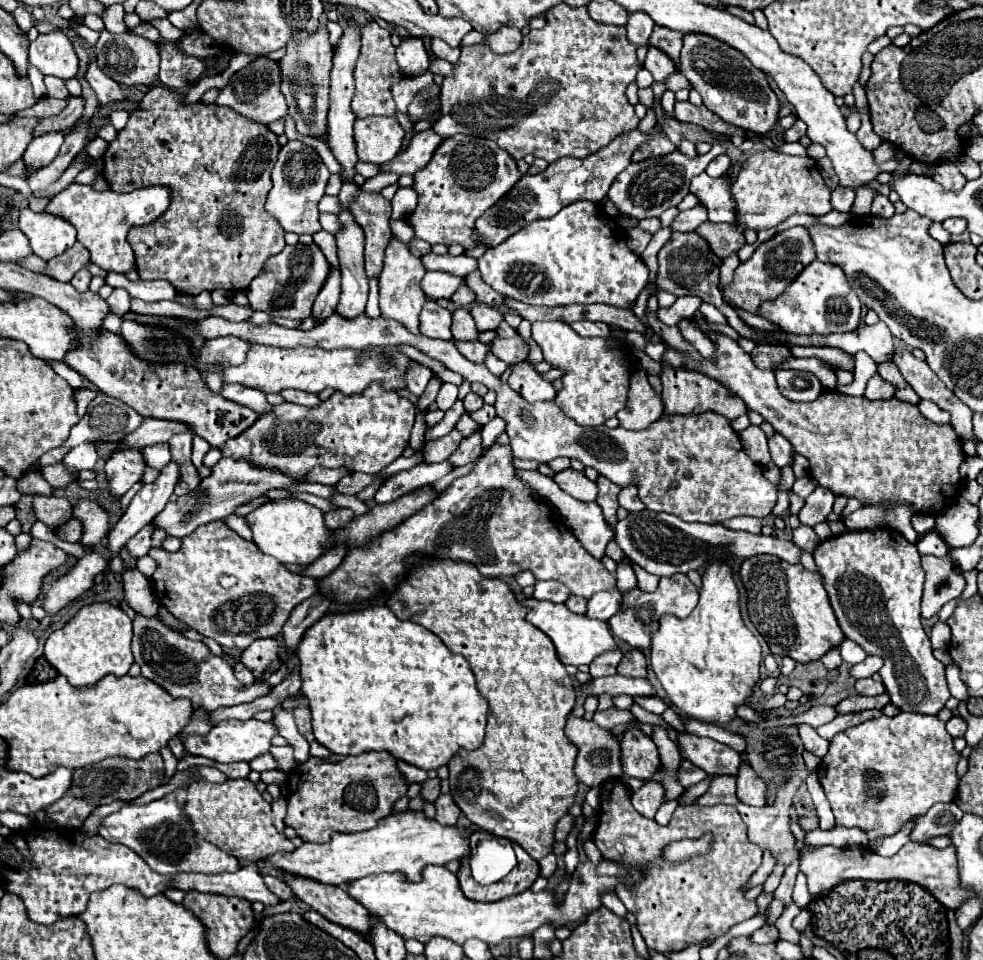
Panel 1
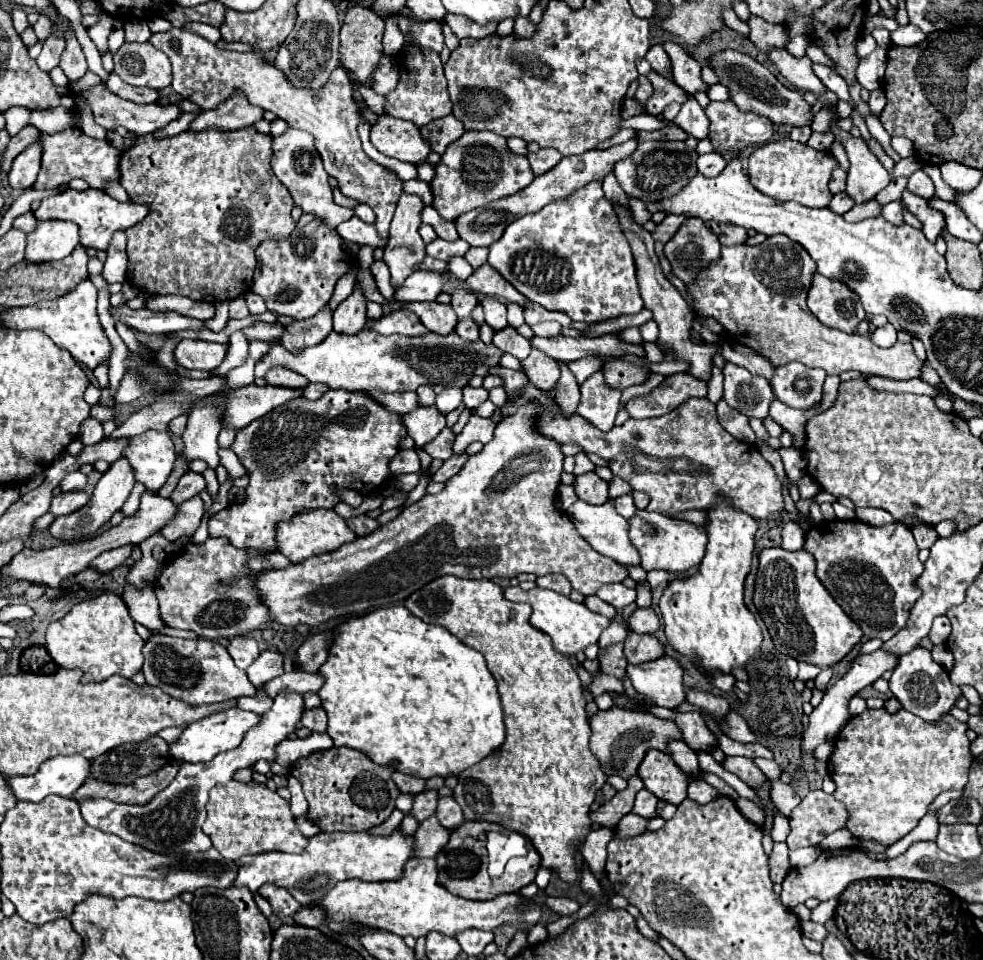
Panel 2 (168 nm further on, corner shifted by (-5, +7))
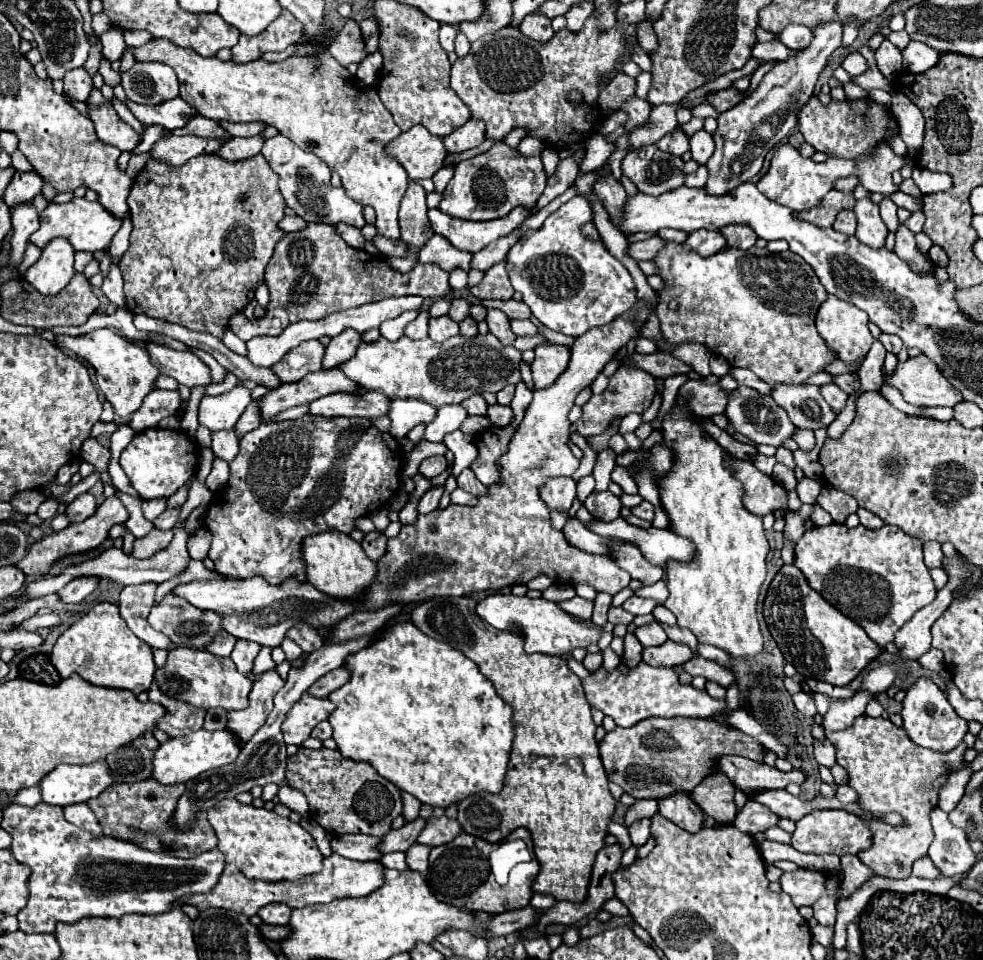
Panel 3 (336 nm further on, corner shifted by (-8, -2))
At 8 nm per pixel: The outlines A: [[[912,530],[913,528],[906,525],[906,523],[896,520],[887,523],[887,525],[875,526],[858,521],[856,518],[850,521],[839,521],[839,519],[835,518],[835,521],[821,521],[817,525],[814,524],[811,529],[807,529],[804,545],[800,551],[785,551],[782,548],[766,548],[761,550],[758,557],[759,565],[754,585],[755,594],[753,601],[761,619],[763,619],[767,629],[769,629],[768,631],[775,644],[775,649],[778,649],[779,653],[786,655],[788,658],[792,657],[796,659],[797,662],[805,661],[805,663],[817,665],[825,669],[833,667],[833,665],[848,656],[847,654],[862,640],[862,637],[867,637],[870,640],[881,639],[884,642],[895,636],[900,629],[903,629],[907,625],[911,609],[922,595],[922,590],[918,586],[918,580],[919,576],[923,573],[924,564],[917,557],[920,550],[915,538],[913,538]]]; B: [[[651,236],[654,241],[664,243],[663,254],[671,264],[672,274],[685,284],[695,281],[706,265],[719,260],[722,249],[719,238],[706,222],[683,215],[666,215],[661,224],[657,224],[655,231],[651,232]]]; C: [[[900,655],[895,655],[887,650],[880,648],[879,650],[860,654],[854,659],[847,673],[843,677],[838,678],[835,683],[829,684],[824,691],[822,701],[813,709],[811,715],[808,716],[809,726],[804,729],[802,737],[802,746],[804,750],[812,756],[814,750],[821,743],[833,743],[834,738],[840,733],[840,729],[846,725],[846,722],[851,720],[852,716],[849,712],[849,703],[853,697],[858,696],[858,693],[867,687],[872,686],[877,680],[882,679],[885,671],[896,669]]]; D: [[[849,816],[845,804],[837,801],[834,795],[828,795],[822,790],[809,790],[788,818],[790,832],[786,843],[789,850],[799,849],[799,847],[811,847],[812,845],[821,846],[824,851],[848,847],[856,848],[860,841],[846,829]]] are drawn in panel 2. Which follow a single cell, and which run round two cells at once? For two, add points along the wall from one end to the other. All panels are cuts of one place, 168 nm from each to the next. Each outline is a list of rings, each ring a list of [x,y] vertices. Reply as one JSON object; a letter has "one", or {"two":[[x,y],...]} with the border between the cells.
{"A":{"two":[[802,549],[806,550],[814,559],[815,576],[840,608],[859,627],[864,636]]},"B":{"two":[[688,218],[678,227],[666,244]]},"C":"one","D":{"two":[[845,829],[831,832],[822,840],[821,845]]}}

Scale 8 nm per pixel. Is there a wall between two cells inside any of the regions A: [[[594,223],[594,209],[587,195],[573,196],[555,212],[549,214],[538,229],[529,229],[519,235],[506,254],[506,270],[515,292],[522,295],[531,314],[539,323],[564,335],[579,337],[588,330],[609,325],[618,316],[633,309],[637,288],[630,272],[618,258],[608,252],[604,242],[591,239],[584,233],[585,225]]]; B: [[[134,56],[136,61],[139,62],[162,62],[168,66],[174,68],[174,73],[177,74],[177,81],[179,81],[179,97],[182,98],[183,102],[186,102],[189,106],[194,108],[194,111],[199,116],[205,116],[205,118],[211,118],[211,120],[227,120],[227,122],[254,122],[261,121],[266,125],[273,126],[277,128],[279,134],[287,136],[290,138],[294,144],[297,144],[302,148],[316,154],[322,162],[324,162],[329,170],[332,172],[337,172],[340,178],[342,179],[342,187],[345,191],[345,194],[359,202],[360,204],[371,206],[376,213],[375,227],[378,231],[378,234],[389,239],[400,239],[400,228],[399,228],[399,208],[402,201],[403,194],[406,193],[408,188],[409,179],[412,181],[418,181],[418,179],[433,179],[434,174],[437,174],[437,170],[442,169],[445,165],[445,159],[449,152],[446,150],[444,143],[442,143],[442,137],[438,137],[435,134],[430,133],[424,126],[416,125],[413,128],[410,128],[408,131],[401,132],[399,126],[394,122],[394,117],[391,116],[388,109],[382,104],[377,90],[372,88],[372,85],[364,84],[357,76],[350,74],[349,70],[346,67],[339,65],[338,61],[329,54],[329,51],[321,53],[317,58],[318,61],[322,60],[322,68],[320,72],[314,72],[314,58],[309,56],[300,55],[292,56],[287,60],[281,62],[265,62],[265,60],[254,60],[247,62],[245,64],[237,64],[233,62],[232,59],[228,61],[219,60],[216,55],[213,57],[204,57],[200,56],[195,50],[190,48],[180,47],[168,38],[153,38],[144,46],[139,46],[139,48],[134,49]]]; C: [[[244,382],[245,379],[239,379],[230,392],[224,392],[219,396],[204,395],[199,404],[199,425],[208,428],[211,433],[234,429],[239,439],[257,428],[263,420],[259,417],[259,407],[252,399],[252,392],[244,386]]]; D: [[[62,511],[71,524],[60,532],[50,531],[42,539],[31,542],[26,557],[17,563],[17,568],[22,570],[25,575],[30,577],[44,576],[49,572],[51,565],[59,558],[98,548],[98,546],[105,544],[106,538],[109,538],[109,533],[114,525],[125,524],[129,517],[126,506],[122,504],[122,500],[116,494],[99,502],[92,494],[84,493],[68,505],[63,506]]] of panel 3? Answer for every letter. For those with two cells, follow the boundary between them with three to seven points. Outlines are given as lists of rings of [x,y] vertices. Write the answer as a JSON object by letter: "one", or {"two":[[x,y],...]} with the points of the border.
{"A":"one","B":{"two":[[401,133],[384,147],[384,151],[404,168],[409,178]]},"C":{"two":[[253,401],[243,410],[233,428]]},"D":{"two":[[98,501],[95,509],[88,517],[71,523]]}}

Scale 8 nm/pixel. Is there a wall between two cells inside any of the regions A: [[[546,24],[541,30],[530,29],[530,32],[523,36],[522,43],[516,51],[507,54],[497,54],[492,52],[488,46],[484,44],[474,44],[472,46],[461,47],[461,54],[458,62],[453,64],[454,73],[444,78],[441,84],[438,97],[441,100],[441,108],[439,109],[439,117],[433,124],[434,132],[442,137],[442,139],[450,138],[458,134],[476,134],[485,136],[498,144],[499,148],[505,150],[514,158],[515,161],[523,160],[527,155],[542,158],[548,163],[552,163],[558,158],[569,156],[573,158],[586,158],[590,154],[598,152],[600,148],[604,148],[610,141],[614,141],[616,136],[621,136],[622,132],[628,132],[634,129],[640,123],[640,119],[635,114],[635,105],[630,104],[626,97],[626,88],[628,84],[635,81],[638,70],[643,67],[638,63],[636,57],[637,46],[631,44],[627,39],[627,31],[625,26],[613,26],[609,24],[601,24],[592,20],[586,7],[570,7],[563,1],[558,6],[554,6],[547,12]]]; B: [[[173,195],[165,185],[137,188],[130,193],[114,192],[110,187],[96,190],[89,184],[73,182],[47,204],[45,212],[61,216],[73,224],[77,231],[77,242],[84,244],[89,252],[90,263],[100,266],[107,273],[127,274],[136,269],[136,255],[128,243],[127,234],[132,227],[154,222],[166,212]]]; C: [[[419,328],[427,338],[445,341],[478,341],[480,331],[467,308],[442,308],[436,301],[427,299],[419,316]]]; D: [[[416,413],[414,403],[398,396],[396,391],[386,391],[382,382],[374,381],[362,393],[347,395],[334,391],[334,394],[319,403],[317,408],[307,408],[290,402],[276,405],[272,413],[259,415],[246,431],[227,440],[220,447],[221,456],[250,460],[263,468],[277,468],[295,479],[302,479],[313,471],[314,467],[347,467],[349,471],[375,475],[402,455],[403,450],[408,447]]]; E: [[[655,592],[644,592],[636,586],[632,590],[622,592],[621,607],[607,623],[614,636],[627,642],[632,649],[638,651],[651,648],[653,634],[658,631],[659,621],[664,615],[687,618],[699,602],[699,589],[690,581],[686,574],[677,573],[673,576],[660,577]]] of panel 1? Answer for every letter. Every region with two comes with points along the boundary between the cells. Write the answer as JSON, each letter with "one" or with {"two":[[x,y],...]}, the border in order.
{"A":"one","B":"one","C":{"two":[[452,308],[450,333],[453,339]]},"D":"one","E":"one"}

